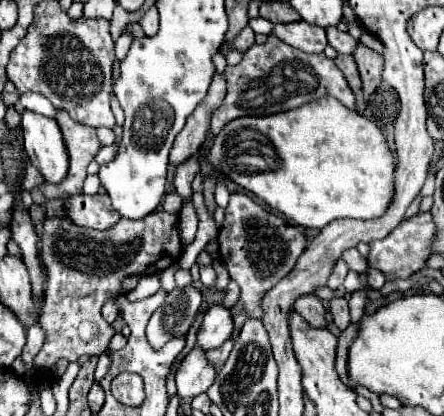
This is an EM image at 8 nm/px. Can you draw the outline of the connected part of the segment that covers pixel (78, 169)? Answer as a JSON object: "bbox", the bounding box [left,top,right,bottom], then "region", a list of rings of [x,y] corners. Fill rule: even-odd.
{"bbox":[31,110,100,204],"region":[[[56,110],[56,122],[62,130],[64,144],[66,144],[68,158],[70,158],[68,176],[56,188],[50,188],[50,184],[34,188],[31,195],[33,201],[38,204],[44,202],[46,198],[52,200],[52,198],[68,196],[68,194],[82,194],[86,166],[90,164],[90,160],[96,156],[96,152],[100,148],[98,138],[96,138],[96,130],[72,120],[66,110]]]}

